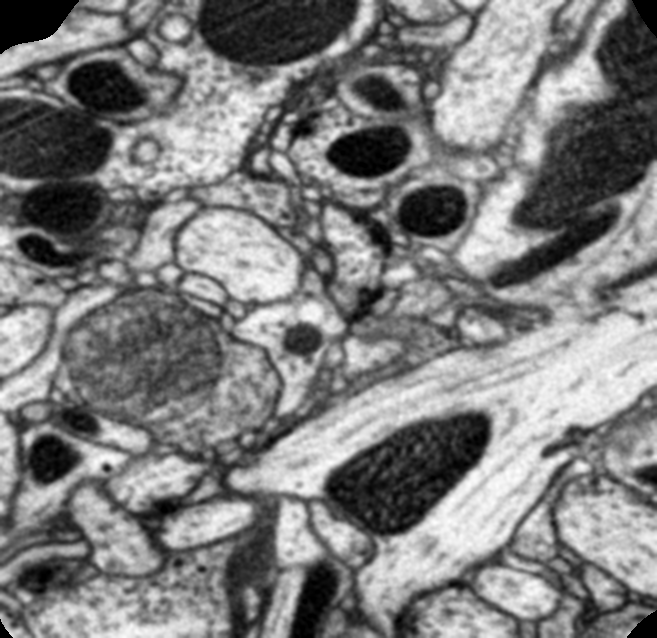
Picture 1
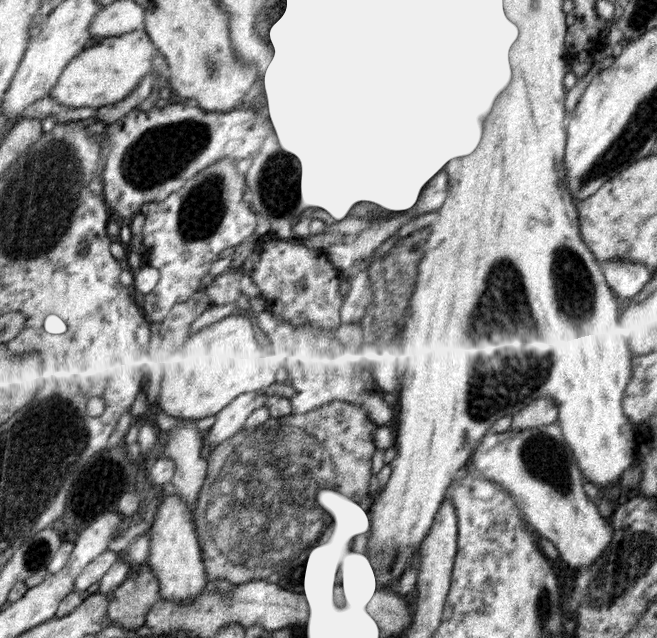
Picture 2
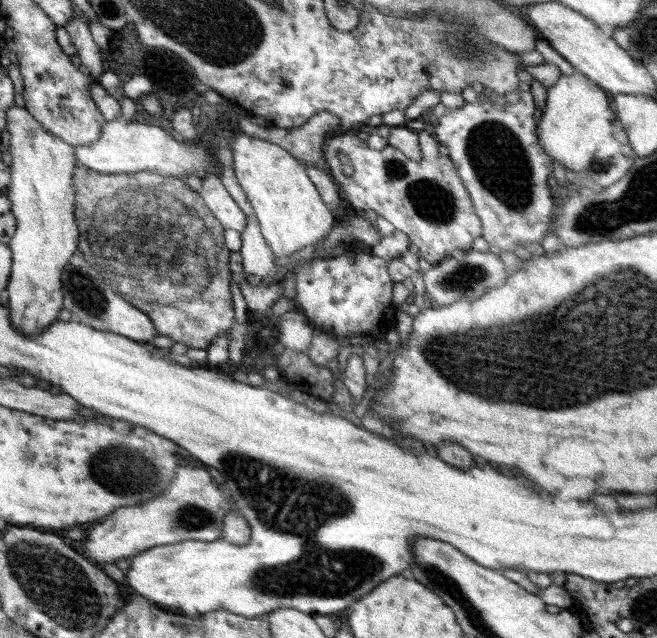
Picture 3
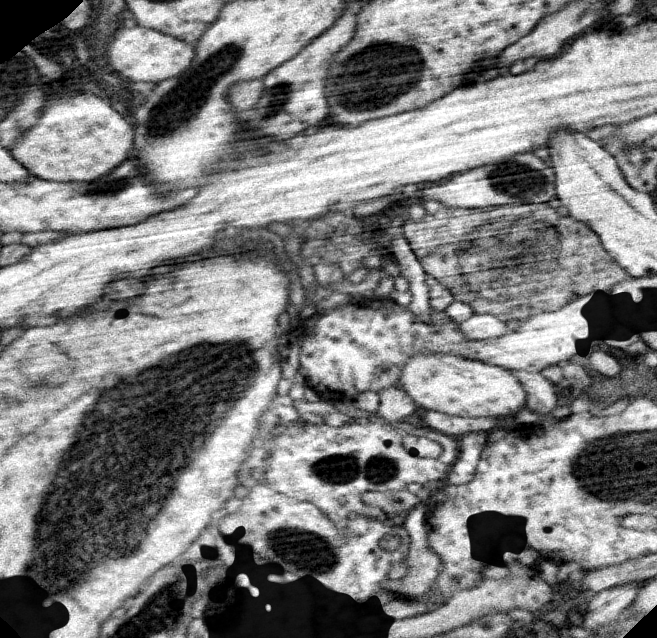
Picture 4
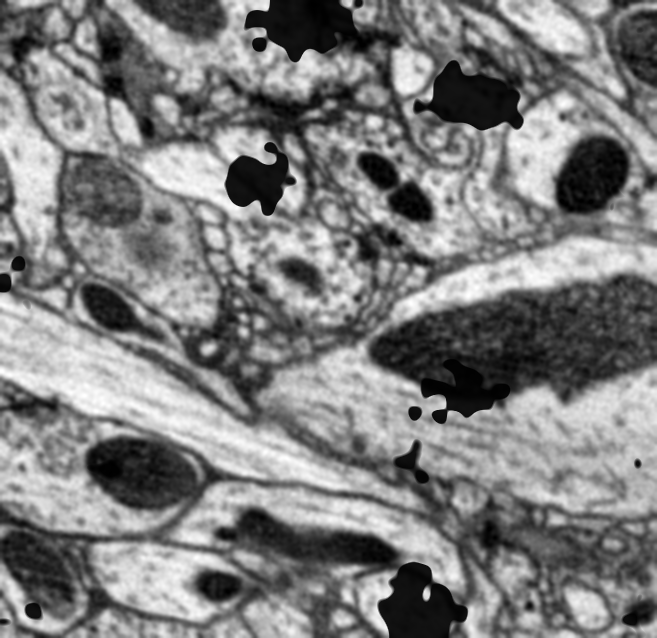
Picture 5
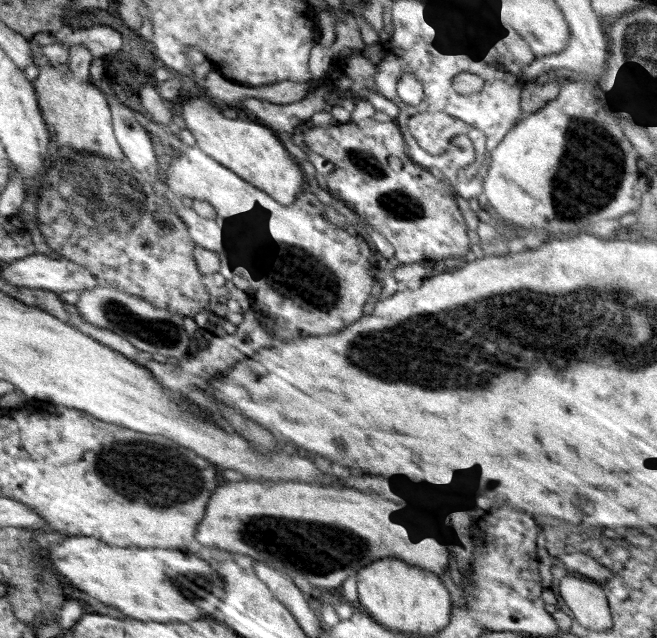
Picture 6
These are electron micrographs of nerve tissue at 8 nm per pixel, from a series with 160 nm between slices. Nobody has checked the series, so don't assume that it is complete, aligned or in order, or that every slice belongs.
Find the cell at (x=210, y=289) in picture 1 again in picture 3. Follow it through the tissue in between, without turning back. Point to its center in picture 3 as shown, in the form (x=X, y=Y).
(x=215, y=196)

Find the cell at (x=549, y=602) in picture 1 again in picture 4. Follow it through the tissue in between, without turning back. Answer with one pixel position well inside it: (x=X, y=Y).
(x=147, y=55)

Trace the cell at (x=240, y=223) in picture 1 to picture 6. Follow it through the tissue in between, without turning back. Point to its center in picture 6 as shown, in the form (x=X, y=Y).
(x=247, y=148)

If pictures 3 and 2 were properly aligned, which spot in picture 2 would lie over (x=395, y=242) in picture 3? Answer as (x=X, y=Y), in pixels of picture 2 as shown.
(x=242, y=258)

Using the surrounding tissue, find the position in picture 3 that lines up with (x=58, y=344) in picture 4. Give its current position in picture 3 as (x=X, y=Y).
(x=550, y=477)

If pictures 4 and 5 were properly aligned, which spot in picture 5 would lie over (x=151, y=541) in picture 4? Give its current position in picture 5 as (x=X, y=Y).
(x=608, y=267)

